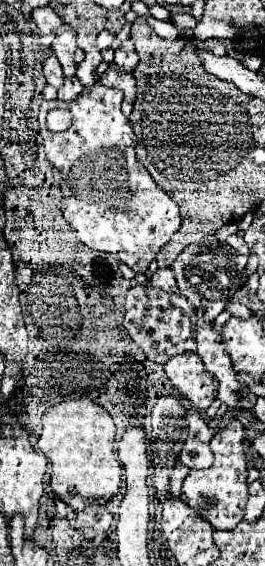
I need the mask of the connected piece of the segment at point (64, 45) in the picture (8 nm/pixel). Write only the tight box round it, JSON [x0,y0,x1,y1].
[52,24,78,76]

